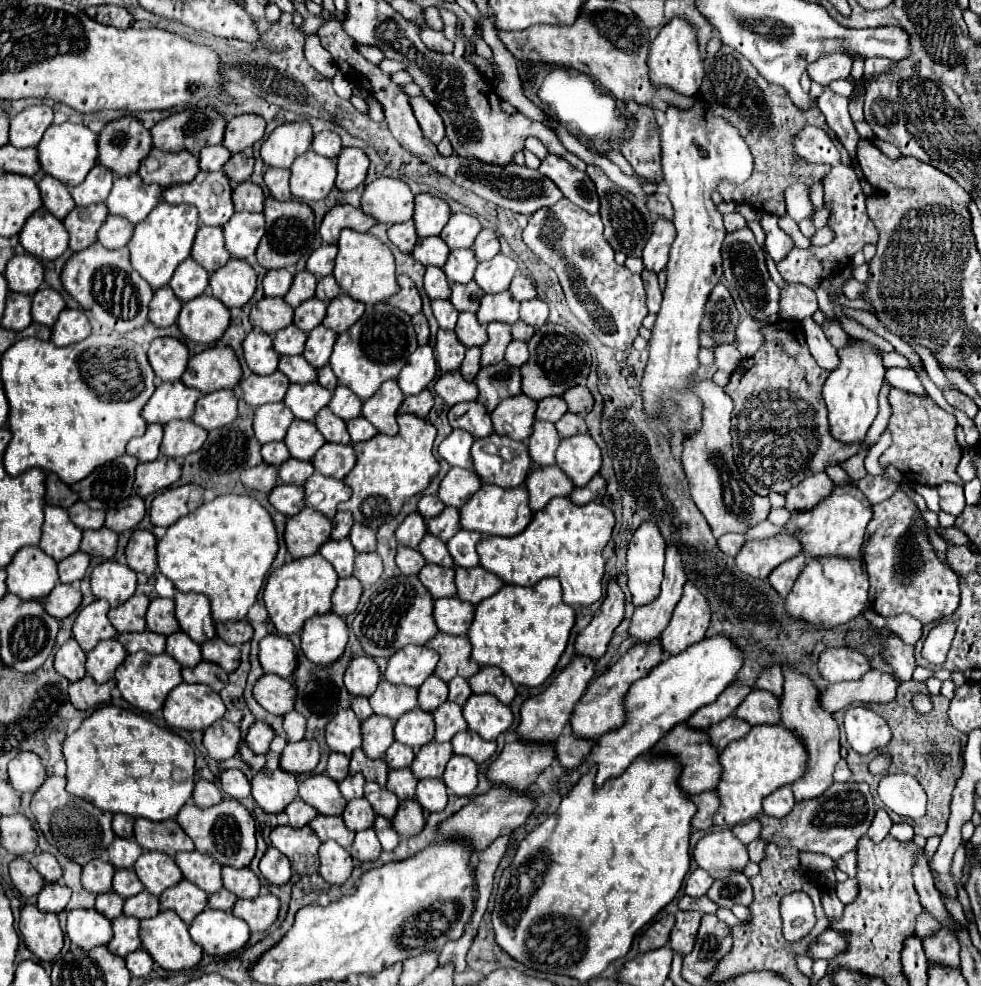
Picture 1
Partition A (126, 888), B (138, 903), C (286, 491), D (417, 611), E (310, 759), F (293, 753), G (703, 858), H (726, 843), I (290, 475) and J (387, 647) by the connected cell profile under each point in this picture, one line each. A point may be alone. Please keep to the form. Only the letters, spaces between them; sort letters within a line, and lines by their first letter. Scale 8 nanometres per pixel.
A
B
C
D J
E F
G H
I

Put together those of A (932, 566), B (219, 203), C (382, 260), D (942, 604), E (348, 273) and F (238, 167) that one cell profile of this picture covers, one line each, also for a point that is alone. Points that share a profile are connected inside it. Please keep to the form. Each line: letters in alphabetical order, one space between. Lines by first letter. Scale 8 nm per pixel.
A D
B
C E
F

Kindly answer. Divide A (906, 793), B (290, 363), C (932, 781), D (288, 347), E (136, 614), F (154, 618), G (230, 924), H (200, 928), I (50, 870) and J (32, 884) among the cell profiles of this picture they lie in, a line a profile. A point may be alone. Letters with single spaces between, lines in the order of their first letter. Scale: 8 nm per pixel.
A
B
C
D
E
F
G H
I
J

